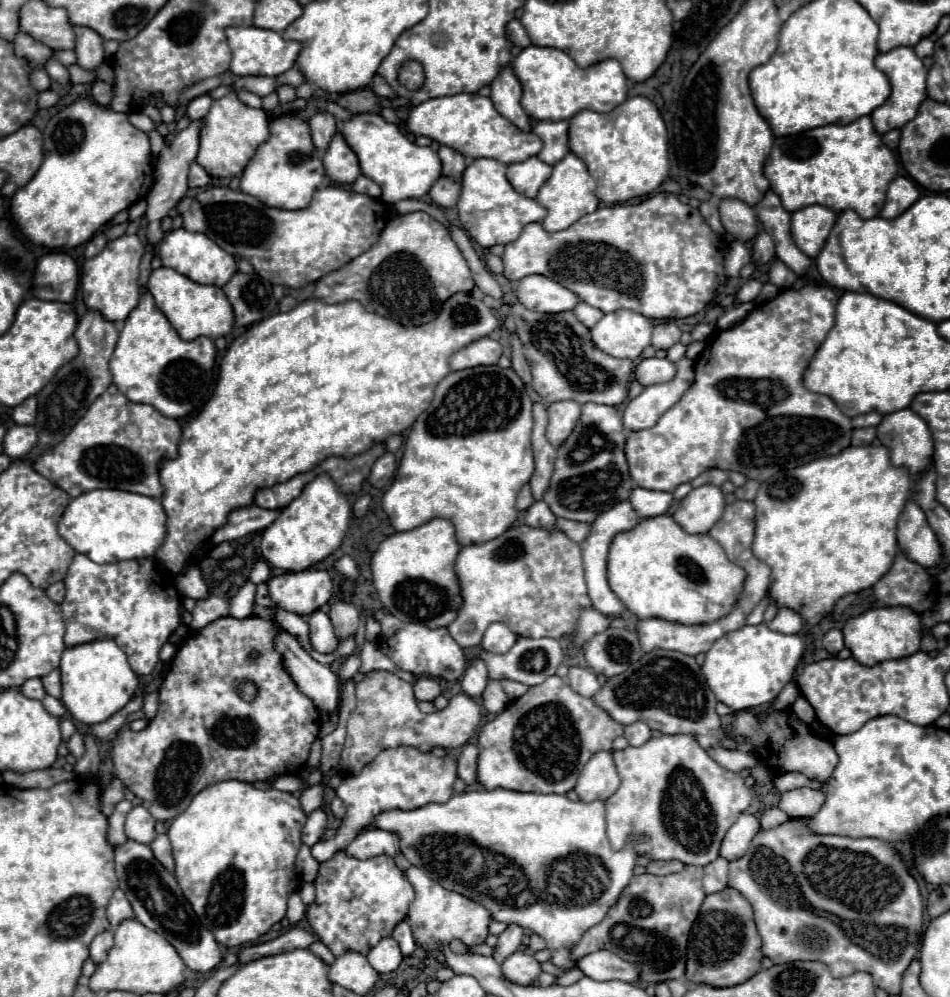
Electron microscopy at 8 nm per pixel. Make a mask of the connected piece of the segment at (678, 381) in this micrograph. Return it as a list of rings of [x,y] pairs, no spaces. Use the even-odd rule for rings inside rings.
[[[682,357],[676,367],[678,373],[672,381],[644,387],[638,397],[628,401],[622,413],[622,425],[626,431],[642,431],[652,427],[686,393],[694,381],[694,361]]]

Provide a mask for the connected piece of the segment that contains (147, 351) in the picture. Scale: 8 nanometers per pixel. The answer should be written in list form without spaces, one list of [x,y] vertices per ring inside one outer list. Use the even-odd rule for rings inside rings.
[[[148,291],[142,293],[140,303],[126,317],[120,339],[110,359],[110,373],[114,385],[132,401],[152,405],[166,417],[184,419],[196,413],[212,395],[216,387],[214,377],[216,347],[208,337],[184,341],[156,307]]]

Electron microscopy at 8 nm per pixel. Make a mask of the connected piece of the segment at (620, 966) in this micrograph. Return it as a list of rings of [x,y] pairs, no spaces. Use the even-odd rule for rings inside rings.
[[[596,951],[590,953],[586,957],[582,957],[576,967],[596,979],[596,981],[610,981],[610,979],[620,979],[620,981],[638,981],[638,967],[634,967],[634,963],[614,955],[612,951]]]

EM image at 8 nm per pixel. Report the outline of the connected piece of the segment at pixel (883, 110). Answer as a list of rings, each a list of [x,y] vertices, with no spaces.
[[[896,47],[894,51],[880,53],[876,57],[876,67],[882,73],[886,73],[886,77],[890,79],[890,85],[892,85],[892,93],[890,93],[888,101],[882,107],[876,107],[872,111],[872,121],[874,121],[876,131],[878,133],[886,133],[890,129],[898,129],[898,127],[906,125],[918,113],[918,107],[920,107],[922,99],[926,99],[928,69],[924,67],[922,59],[914,53],[912,47]]]

